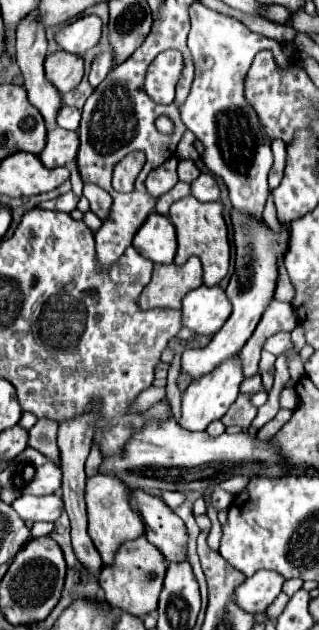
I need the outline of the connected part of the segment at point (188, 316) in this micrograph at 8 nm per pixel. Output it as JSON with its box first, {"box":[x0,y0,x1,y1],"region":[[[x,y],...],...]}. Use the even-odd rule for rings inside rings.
{"box":[182,285,232,335],"region":[[[200,285],[192,289],[182,301],[182,325],[192,329],[196,335],[214,335],[224,325],[232,311],[224,289],[218,285]]]}

